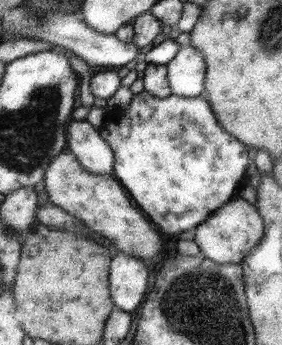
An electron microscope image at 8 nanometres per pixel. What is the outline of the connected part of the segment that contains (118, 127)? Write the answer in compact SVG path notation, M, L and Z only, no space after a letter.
M140 92L132 97L124 110L118 109L109 114L100 134L115 151L114 177L131 191L132 198L144 206L148 218L156 222L165 234L196 229L200 222L226 205L236 194L236 188L250 164L244 143L220 126L211 103L202 97L171 95L158 98L148 92Z

